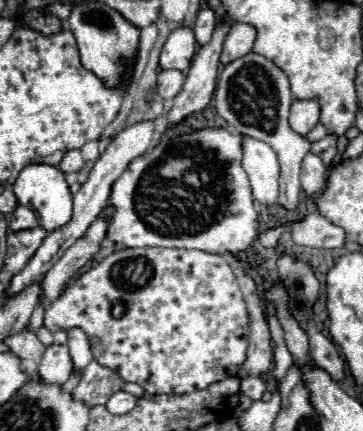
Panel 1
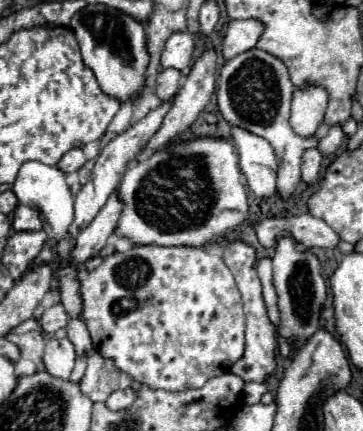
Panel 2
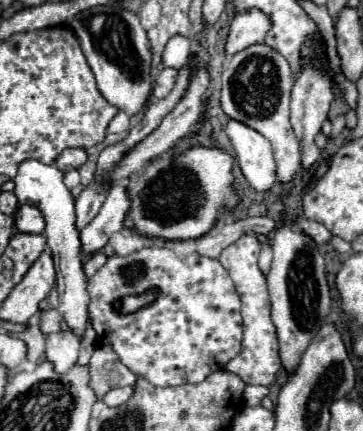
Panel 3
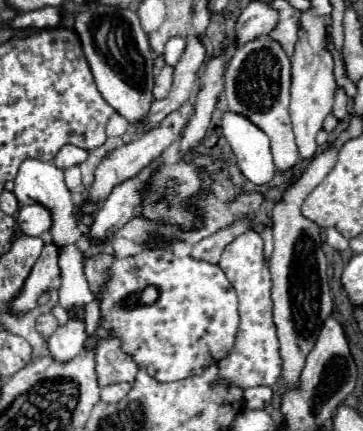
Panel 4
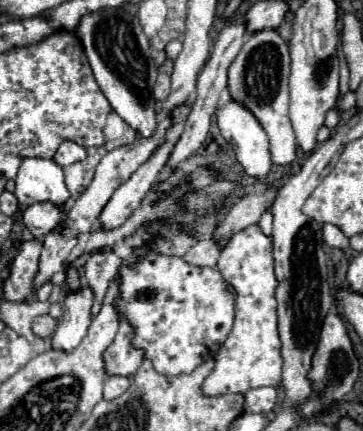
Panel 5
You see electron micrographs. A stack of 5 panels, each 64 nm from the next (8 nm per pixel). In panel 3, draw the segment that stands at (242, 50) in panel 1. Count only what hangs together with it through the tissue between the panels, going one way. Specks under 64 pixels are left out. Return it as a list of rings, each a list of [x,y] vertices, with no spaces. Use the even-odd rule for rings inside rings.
[[[248,8],[232,20],[230,36],[226,42],[226,54],[236,54],[256,42],[262,42],[272,26],[272,20],[268,14],[264,14],[258,8]]]

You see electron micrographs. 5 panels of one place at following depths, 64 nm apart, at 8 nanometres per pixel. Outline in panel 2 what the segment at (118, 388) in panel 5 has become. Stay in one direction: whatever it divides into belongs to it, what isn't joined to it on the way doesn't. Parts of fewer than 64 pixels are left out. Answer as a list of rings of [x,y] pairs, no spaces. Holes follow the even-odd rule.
[[[126,388],[126,390],[116,390],[110,394],[110,398],[106,400],[106,406],[110,410],[124,410],[128,408],[136,398],[136,392],[132,388]]]

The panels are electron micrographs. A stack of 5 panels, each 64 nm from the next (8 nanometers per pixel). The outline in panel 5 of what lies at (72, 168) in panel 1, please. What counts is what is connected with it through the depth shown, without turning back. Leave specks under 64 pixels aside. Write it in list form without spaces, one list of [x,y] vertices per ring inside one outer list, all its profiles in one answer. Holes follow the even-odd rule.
[[[72,140],[62,142],[58,152],[54,154],[54,162],[60,164],[60,166],[68,166],[68,164],[74,164],[74,162],[84,160],[84,158],[86,158],[86,150],[80,144],[72,142]]]

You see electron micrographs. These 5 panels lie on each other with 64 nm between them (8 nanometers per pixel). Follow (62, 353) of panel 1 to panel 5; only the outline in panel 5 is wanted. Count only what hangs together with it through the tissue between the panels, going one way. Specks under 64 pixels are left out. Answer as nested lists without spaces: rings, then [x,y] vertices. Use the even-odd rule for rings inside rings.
[[[84,286],[84,292],[74,292],[74,300],[64,300],[64,316],[52,338],[52,348],[72,352],[86,336],[90,324],[90,310],[94,304],[94,290]]]

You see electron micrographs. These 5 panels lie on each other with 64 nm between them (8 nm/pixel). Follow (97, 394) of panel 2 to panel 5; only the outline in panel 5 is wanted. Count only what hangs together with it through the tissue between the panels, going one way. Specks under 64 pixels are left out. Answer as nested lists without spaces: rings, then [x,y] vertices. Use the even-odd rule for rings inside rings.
[[[122,320],[114,342],[104,352],[106,372],[110,376],[112,374],[130,376],[130,374],[136,374],[142,360],[144,360],[144,350],[134,346],[134,326],[128,320]]]

